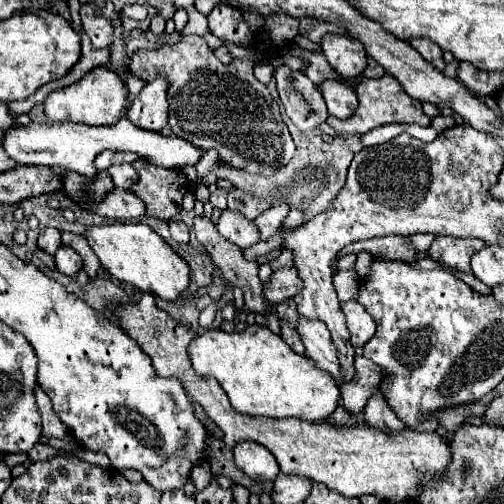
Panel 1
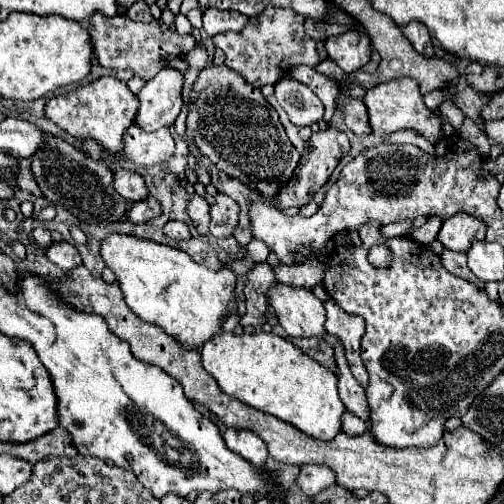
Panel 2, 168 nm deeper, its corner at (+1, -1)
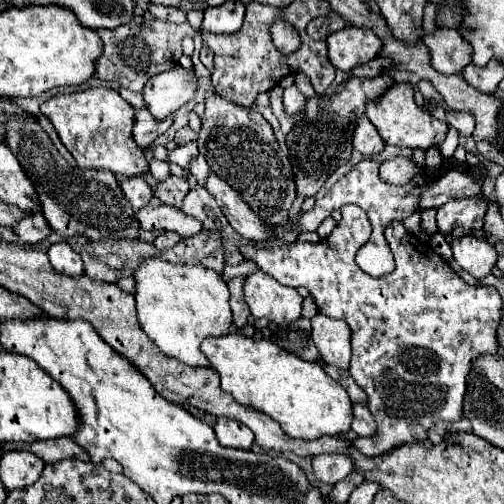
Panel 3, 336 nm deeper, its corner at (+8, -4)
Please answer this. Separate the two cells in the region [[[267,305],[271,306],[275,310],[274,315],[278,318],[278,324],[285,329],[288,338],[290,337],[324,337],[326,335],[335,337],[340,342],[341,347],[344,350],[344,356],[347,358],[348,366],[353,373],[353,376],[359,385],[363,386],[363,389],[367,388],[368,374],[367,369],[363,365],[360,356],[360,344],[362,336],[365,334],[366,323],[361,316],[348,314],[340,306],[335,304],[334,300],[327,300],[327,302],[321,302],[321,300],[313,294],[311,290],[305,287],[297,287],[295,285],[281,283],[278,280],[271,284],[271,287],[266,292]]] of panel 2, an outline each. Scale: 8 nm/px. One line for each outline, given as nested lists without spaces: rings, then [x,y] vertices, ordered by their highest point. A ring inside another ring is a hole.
[[[276,280],[266,298],[288,338],[326,336],[324,303],[311,290]]]
[[[331,299],[324,302],[324,307],[326,310],[324,332],[340,342],[355,380],[366,389],[368,374],[360,356],[360,344],[366,329],[365,320],[361,316],[348,314]]]

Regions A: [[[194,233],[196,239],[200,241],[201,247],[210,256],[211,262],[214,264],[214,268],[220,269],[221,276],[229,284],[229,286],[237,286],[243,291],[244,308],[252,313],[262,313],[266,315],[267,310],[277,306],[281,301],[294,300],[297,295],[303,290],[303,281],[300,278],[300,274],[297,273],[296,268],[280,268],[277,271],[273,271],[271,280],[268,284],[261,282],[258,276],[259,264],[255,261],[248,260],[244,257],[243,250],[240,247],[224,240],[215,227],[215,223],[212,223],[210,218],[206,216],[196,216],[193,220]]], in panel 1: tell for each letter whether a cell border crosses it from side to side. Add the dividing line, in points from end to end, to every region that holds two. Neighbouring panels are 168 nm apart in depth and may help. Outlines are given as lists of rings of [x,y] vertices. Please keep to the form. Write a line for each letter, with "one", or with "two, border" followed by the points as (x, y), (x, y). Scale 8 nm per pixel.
A: two, border (263, 283), (262, 296), (272, 308)

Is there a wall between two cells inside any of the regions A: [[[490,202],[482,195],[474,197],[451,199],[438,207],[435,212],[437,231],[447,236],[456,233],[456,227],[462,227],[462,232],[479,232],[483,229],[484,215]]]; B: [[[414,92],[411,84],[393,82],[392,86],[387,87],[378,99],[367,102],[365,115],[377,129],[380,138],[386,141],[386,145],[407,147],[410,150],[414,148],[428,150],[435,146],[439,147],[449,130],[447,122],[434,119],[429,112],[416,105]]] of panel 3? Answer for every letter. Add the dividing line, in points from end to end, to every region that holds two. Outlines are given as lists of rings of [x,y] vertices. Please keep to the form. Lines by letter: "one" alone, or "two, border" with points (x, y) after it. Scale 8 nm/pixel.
A: one
B: one

